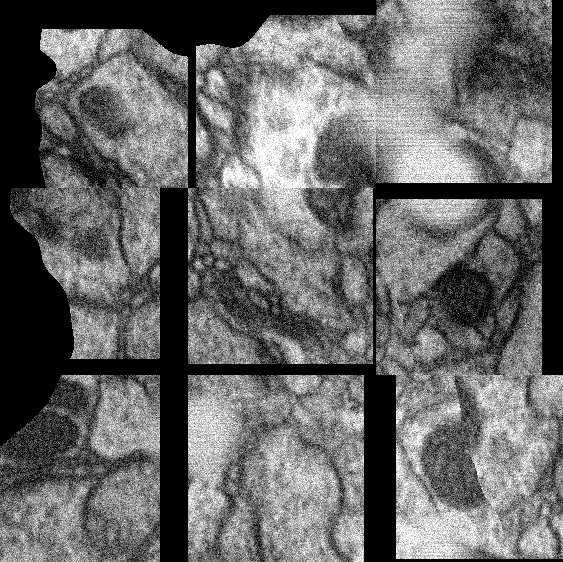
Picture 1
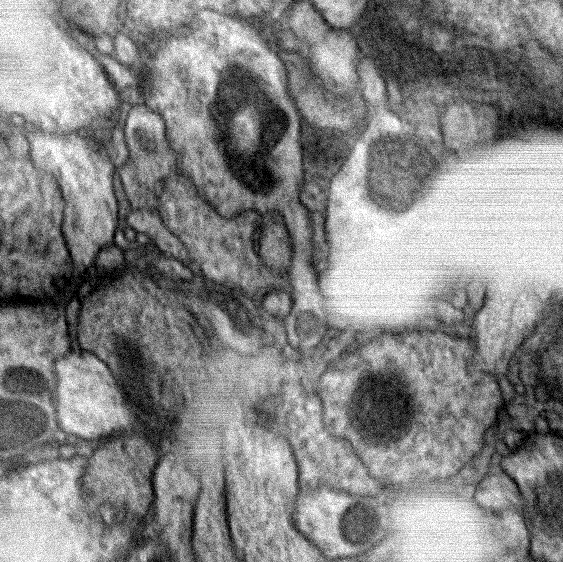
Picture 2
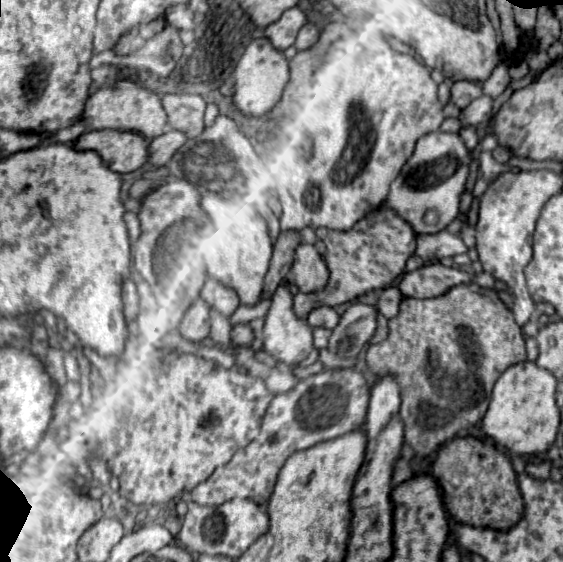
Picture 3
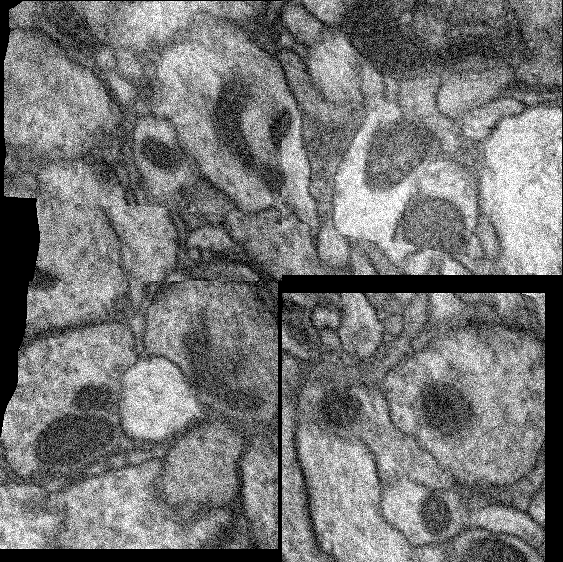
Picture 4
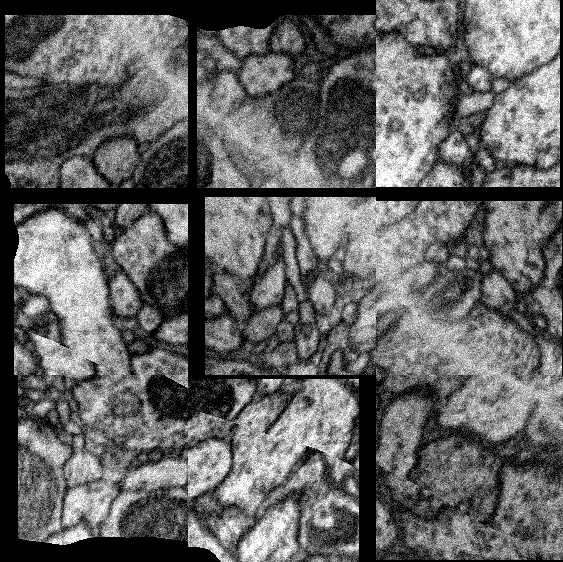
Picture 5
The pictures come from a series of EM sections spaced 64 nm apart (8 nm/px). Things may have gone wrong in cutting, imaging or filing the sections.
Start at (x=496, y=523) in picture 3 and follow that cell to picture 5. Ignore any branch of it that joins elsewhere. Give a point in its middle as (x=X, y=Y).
(x=451, y=470)

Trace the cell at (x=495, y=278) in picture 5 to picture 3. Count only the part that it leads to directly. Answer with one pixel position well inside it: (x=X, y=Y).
(x=484, y=280)

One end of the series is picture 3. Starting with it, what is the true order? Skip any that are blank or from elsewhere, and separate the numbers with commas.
3, 4, 2, 1, 5

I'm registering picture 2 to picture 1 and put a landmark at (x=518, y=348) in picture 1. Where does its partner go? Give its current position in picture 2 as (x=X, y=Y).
(x=490, y=317)

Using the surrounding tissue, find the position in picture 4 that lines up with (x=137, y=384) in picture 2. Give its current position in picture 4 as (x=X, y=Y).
(x=210, y=375)

